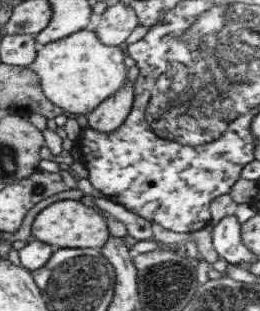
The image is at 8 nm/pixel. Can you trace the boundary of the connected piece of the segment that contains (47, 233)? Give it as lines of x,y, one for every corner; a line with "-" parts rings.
60,200
40,210
31,222
31,239
50,244
55,248
95,248
100,249
108,240
108,226
104,217
93,209
83,206
79,200

